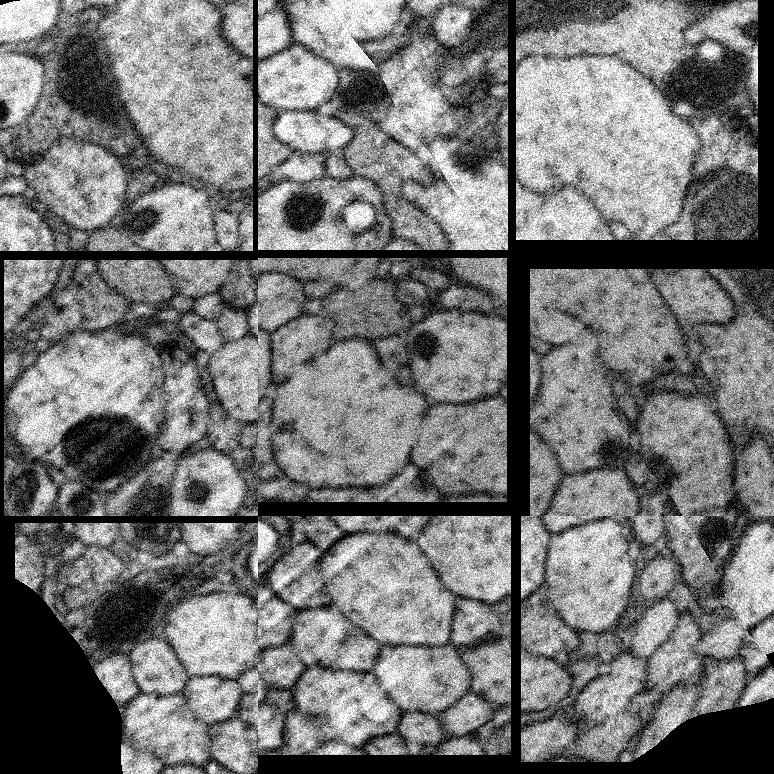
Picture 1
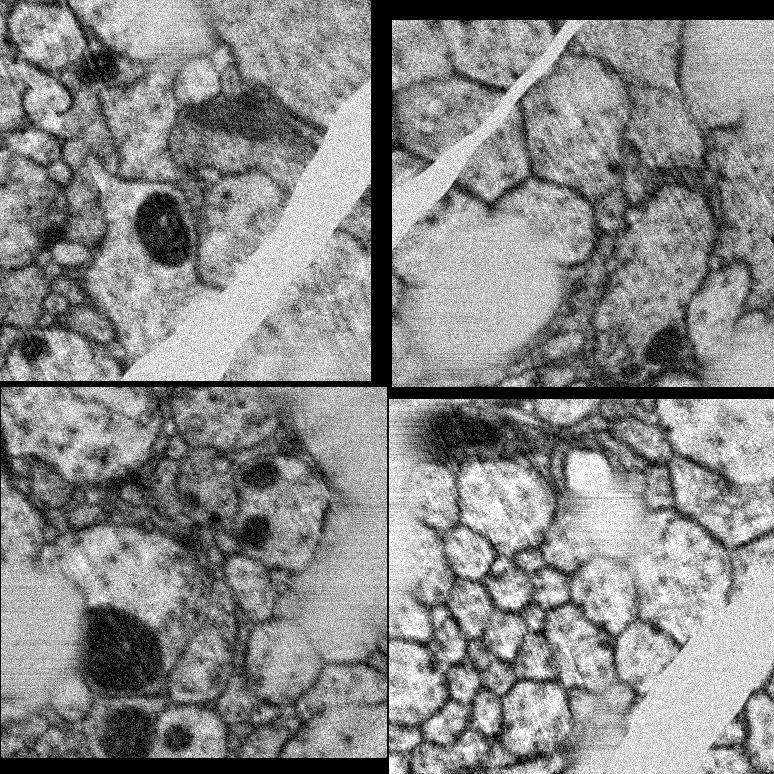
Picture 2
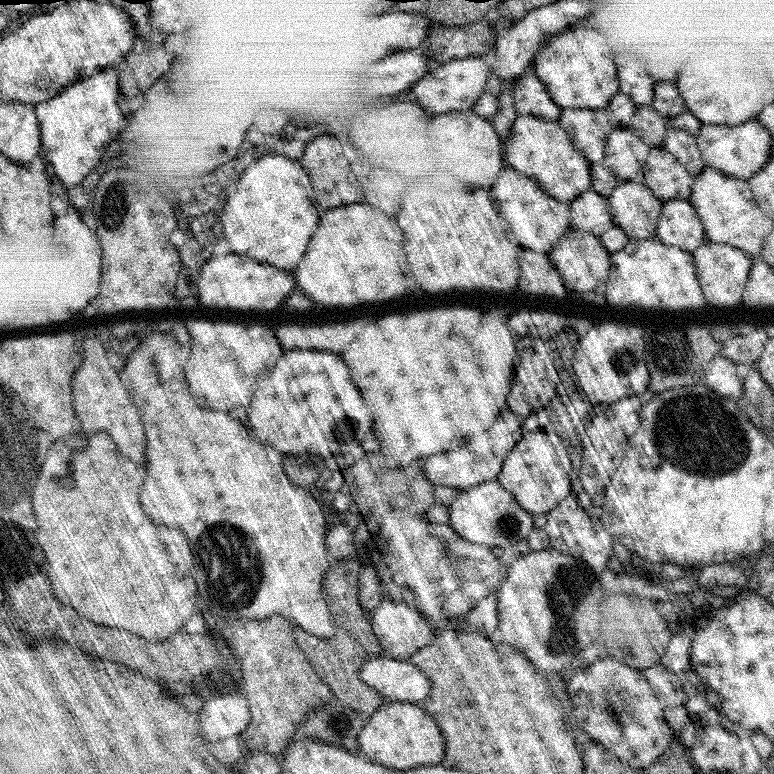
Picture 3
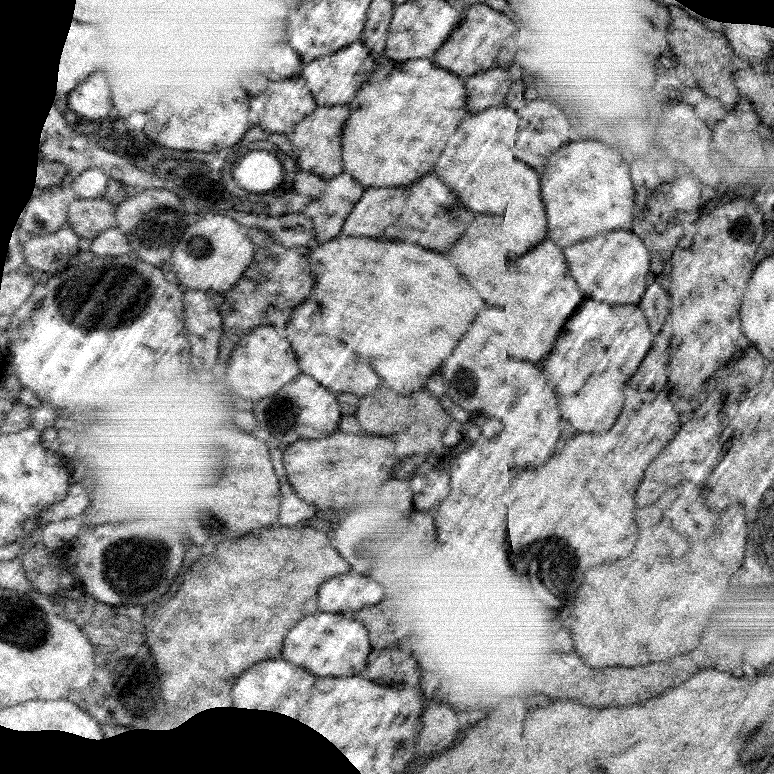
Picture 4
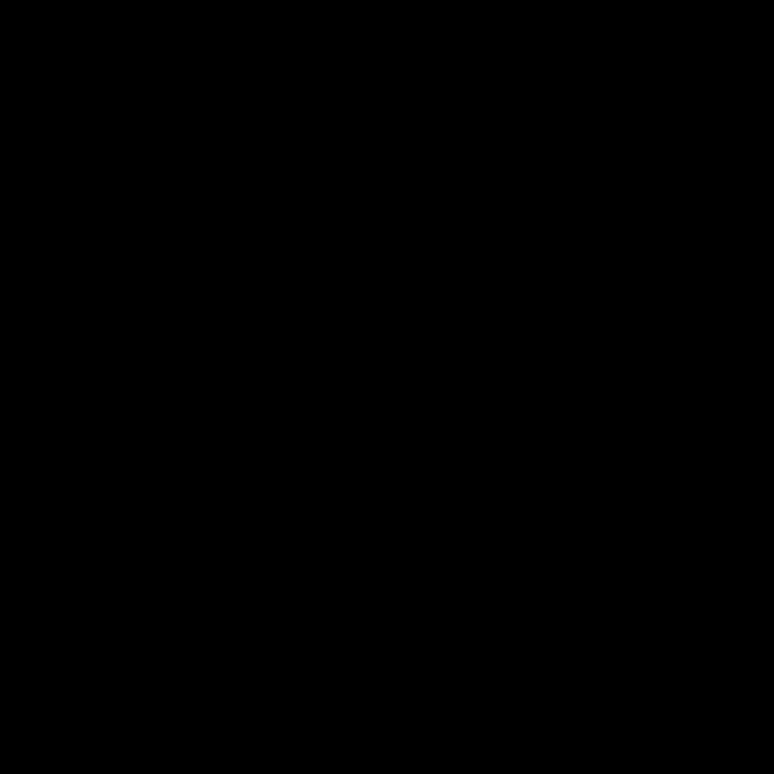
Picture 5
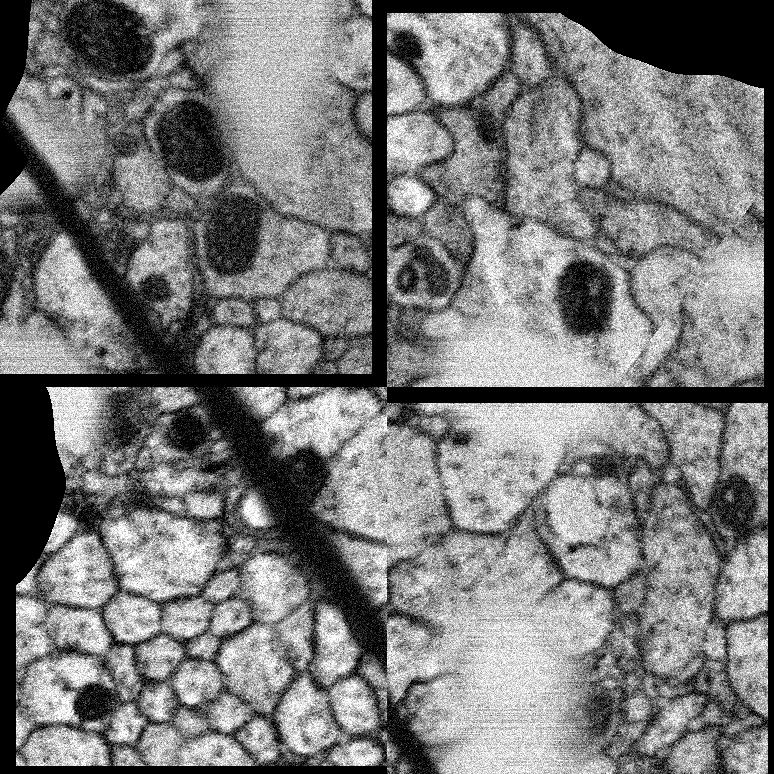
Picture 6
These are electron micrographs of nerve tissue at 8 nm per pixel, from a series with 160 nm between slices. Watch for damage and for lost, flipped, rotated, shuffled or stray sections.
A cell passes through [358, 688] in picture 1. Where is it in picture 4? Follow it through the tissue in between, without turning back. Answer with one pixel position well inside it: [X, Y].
[337, 16]

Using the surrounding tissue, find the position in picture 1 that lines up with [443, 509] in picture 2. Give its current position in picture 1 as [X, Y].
[167, 675]

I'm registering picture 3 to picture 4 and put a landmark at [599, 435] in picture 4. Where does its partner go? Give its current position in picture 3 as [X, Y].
[207, 414]

